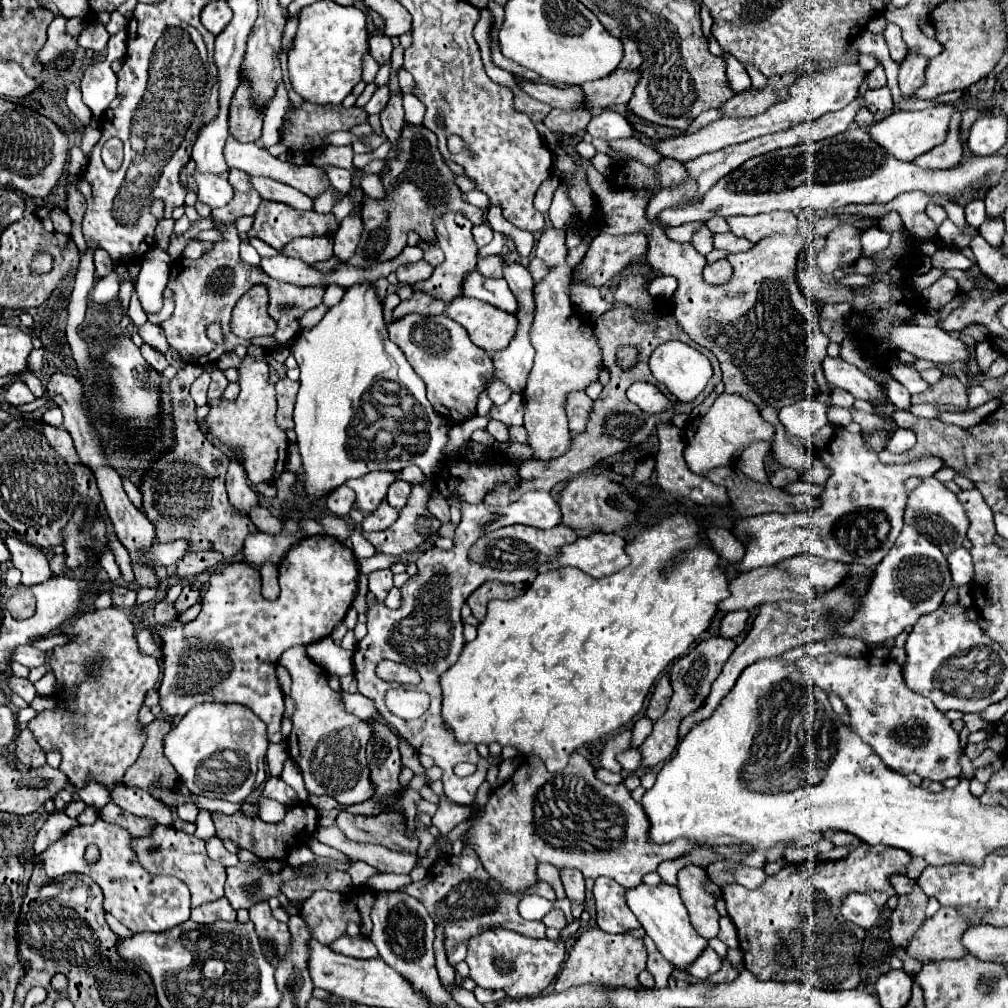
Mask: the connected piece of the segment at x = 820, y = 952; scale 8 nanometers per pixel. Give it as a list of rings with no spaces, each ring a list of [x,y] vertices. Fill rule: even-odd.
[[[862,842],[842,860],[786,864],[756,890],[730,884],[724,890],[724,898],[728,914],[738,928],[746,970],[760,980],[804,982],[822,990],[856,988],[860,982],[858,956],[862,946],[856,946],[856,938],[848,938],[848,922],[840,914],[840,904],[850,892],[860,892],[872,896],[879,907],[884,906],[896,894],[888,876],[902,874],[908,862],[910,854],[902,848],[872,848]],[[780,948],[788,950],[792,966],[784,968],[778,962]]]

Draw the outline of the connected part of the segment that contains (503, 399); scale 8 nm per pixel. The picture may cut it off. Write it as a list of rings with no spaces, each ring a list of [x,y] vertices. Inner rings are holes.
[[[496,378],[496,380],[492,380],[492,384],[488,386],[488,396],[490,396],[490,400],[492,400],[496,406],[502,406],[502,404],[506,404],[506,402],[510,400],[512,390],[510,390],[500,378]]]

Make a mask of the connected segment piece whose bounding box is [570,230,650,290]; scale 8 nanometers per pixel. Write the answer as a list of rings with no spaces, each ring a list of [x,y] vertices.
[[[600,232],[588,246],[586,256],[580,260],[580,264],[572,270],[570,274],[570,286],[574,284],[584,284],[584,286],[592,286],[592,288],[602,288],[608,280],[612,280],[616,274],[620,274],[622,270],[626,270],[632,262],[640,260],[650,246],[650,236],[646,232],[632,232],[632,234],[620,234],[620,236],[612,236],[606,232]]]

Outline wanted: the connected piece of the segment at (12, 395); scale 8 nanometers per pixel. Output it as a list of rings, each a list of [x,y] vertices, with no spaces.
[[[12,382],[8,388],[6,388],[6,402],[14,404],[14,406],[20,406],[20,404],[28,404],[28,402],[34,402],[34,394],[30,392],[30,388],[24,384],[24,382]]]

